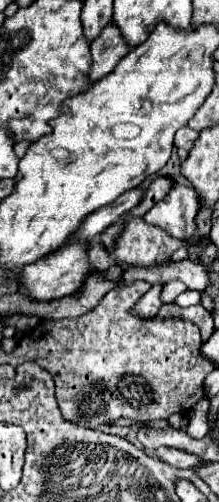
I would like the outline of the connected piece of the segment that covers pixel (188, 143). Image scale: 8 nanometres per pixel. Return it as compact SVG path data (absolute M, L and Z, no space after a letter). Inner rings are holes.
M183 126L183 128L175 134L175 148L185 148L185 150L189 150L189 148L193 146L195 138L197 138L197 132L191 130L191 128L187 128L187 126Z

